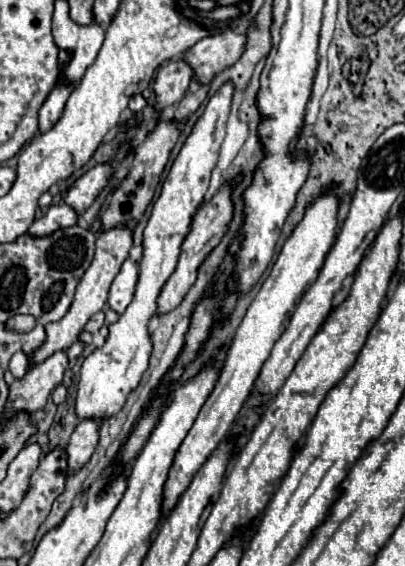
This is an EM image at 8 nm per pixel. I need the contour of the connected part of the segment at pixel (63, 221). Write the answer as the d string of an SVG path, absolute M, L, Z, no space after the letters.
M55 204L49 206L47 214L35 220L29 228L31 236L49 236L51 232L59 228L69 228L77 224L77 214L67 206L67 204Z

